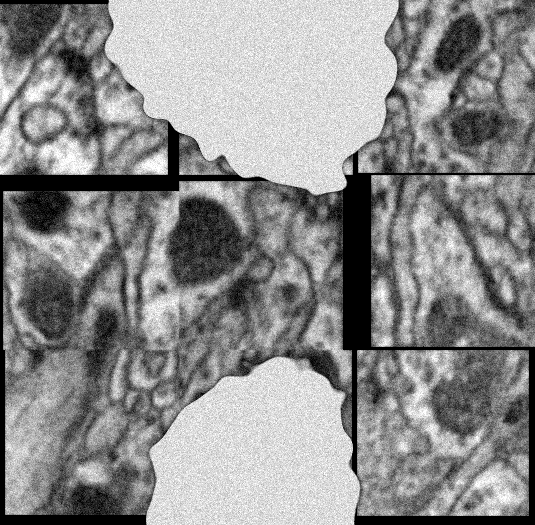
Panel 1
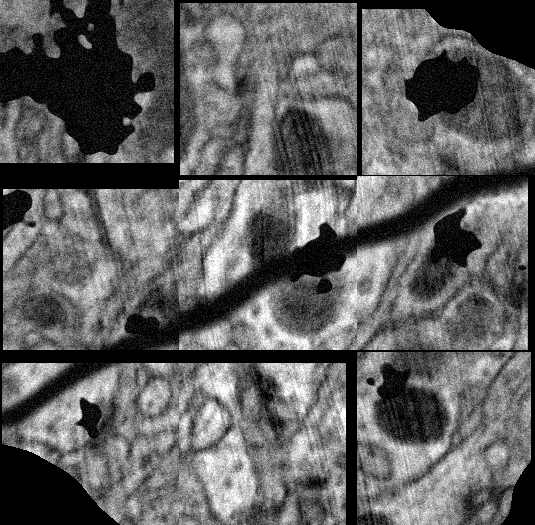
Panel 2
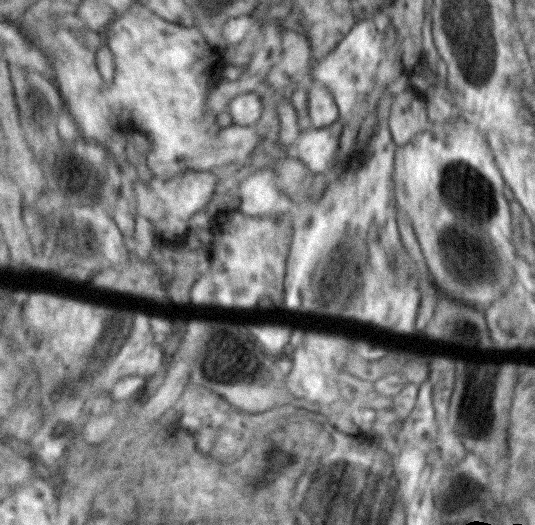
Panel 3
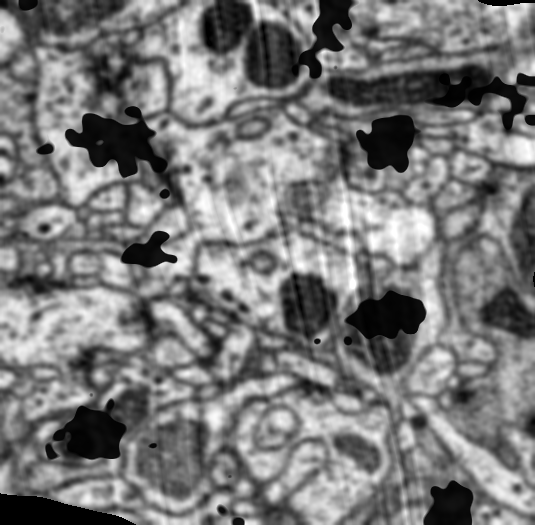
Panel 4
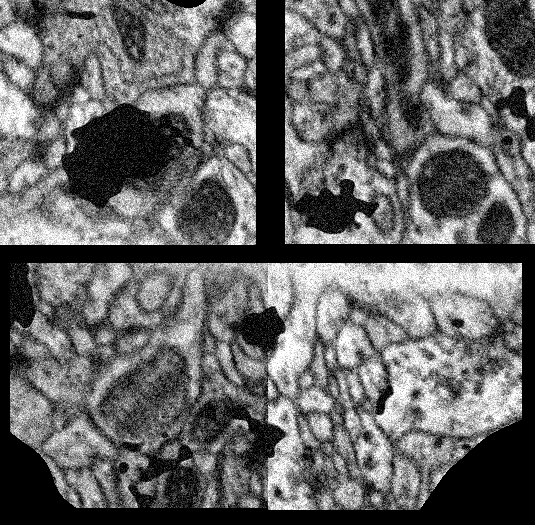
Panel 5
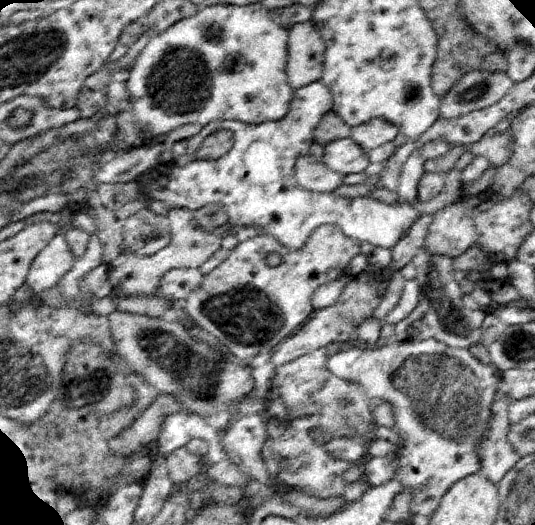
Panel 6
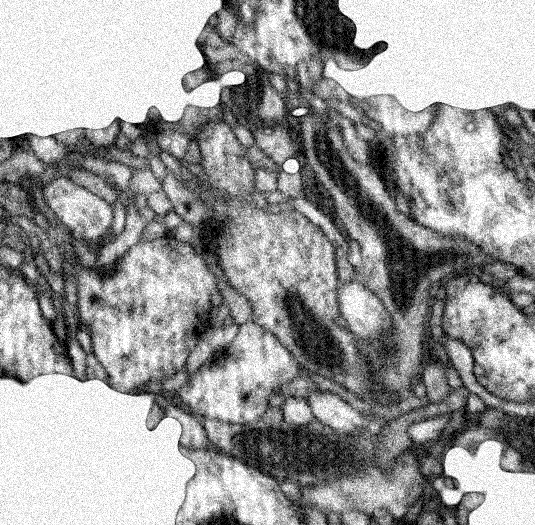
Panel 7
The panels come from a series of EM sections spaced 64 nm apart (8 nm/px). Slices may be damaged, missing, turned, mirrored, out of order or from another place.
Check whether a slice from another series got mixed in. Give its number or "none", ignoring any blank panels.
7

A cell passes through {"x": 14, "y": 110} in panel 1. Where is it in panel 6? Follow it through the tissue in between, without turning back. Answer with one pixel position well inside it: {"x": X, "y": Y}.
{"x": 228, "y": 63}

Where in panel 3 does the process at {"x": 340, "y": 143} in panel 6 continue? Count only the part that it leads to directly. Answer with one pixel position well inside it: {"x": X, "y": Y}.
{"x": 316, "y": 148}

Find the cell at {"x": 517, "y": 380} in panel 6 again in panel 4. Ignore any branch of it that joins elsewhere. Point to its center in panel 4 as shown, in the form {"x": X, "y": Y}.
{"x": 99, "y": 495}

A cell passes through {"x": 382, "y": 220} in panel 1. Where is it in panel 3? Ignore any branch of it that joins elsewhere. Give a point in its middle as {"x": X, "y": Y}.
{"x": 184, "y": 197}

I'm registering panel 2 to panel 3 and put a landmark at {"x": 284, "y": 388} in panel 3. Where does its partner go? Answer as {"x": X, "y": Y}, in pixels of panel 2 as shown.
{"x": 367, "y": 159}

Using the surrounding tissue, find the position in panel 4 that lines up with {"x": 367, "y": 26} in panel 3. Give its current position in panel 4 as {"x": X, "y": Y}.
{"x": 50, "y": 137}

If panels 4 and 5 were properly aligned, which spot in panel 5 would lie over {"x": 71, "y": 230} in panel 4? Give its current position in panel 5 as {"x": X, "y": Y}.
{"x": 356, "y": 432}

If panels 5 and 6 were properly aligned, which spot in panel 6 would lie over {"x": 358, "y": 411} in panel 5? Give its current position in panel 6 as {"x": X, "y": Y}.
{"x": 414, "y": 146}

